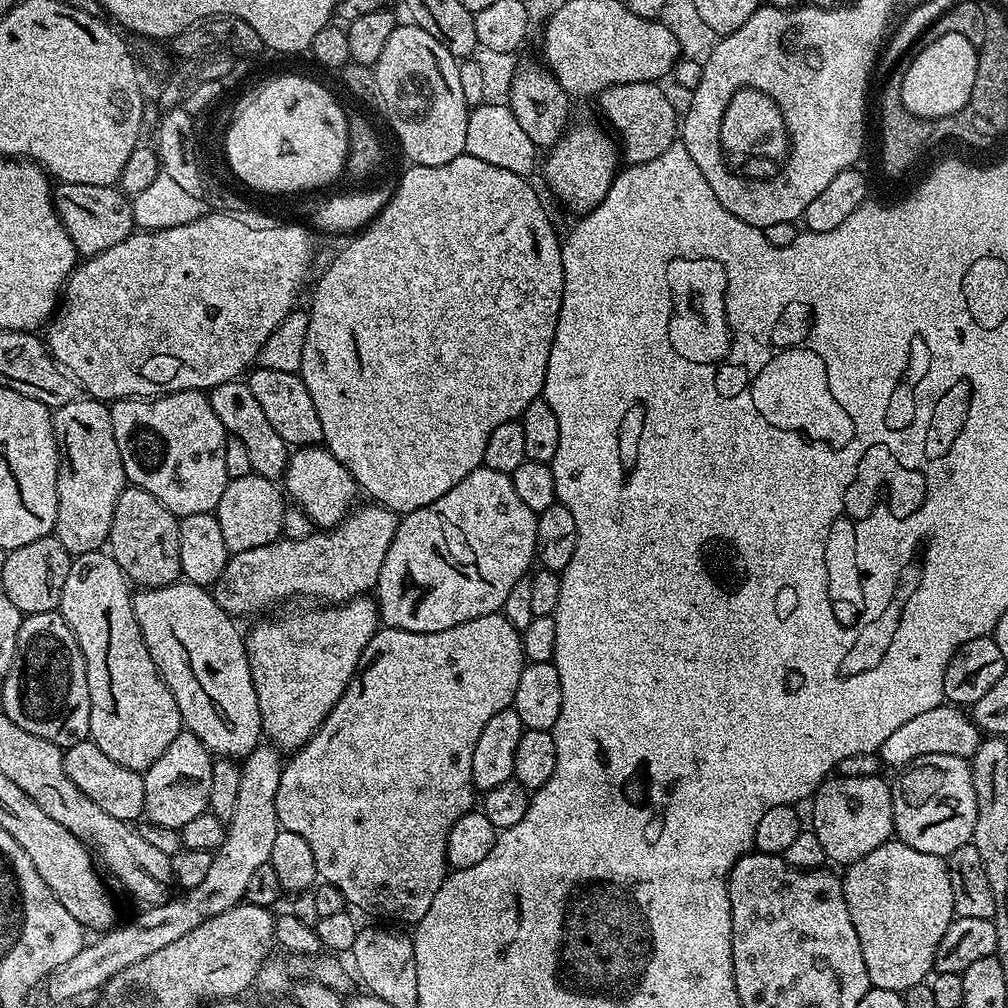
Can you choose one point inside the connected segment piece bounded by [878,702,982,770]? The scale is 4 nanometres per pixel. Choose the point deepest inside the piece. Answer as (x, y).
(948, 729)

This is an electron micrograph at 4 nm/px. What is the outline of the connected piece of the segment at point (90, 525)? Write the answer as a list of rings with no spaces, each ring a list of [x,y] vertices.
[[[78,398],[74,402],[66,402],[66,406],[62,406],[53,411],[52,425],[54,426],[54,434],[56,435],[56,446],[60,449],[60,469],[58,470],[58,518],[56,519],[54,535],[58,542],[62,542],[62,546],[66,546],[66,550],[71,552],[73,557],[81,556],[87,552],[101,551],[101,549],[107,545],[110,526],[114,522],[114,506],[118,502],[122,490],[126,487],[126,477],[124,467],[122,466],[122,454],[118,454],[118,442],[114,442],[112,409],[102,400]]]

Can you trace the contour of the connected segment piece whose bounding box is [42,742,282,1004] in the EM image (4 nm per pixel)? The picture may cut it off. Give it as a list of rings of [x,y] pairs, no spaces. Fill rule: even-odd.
[[[261,742],[255,750],[253,750],[249,756],[243,757],[241,772],[241,782],[239,783],[238,798],[235,800],[234,814],[230,818],[228,823],[226,823],[226,831],[224,833],[224,840],[221,842],[220,847],[212,853],[212,861],[210,862],[210,870],[206,874],[206,882],[200,882],[198,886],[194,888],[187,889],[183,894],[184,896],[179,896],[179,894],[173,895],[168,899],[165,904],[153,904],[151,906],[145,907],[144,912],[140,912],[136,917],[133,918],[129,924],[121,923],[119,926],[109,929],[107,932],[97,935],[95,937],[96,941],[85,943],[82,950],[78,950],[78,954],[74,954],[74,958],[70,958],[70,962],[65,964],[60,964],[56,969],[51,972],[50,975],[42,981],[42,989],[53,1000],[54,1003],[60,1004],[63,1000],[72,1000],[75,996],[84,996],[87,992],[97,992],[99,993],[103,989],[104,985],[112,979],[114,974],[118,974],[122,970],[126,970],[126,966],[134,966],[134,962],[142,962],[142,958],[150,958],[150,954],[158,954],[158,950],[162,950],[165,946],[170,946],[170,942],[178,942],[178,938],[182,938],[185,934],[190,934],[190,930],[194,930],[194,926],[202,926],[202,922],[206,922],[210,918],[214,918],[218,914],[222,914],[226,910],[230,910],[236,904],[241,903],[244,900],[244,895],[246,894],[246,886],[250,883],[250,877],[254,875],[254,870],[258,866],[269,863],[270,861],[270,850],[274,850],[274,838],[278,838],[278,834],[282,831],[280,823],[278,822],[278,814],[276,813],[276,795],[278,794],[278,782],[280,781],[280,769],[282,767],[282,752],[281,749],[277,748],[275,744],[271,742]]]

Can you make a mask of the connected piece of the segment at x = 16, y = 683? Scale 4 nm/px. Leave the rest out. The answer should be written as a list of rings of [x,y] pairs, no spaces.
[[[59,611],[43,612],[33,616],[25,615],[21,619],[18,630],[18,650],[3,680],[4,705],[2,705],[2,711],[11,720],[18,722],[22,730],[30,730],[30,734],[38,734],[38,738],[46,738],[46,742],[54,742],[62,750],[89,739],[90,690],[86,682],[84,655],[70,626]]]

